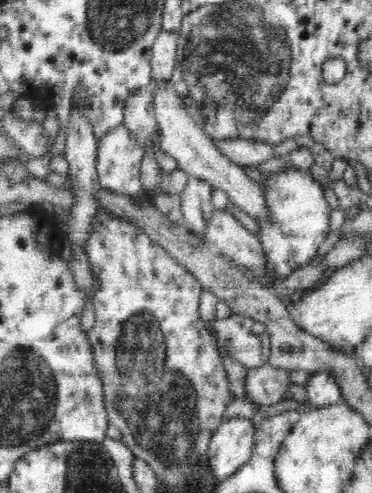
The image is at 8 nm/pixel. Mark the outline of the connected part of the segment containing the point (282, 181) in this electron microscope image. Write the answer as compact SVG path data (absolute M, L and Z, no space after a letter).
M290 168L289 170L283 170L279 173L270 173L263 179L263 183L259 183L261 188L264 189L264 195L266 196L267 206L269 209L269 217L265 223L258 223L261 227L257 238L261 240L263 244L263 250L265 250L265 256L267 256L267 274L269 277L264 275L254 275L250 271L243 269L246 273L247 278L261 281L261 285L272 287L272 281L277 279L283 279L287 277L294 269L299 266L308 264L319 251L321 243L327 239L329 233L329 215L331 215L331 207L327 203L324 195L324 191L317 180L314 180L312 174L307 171L297 170Z

